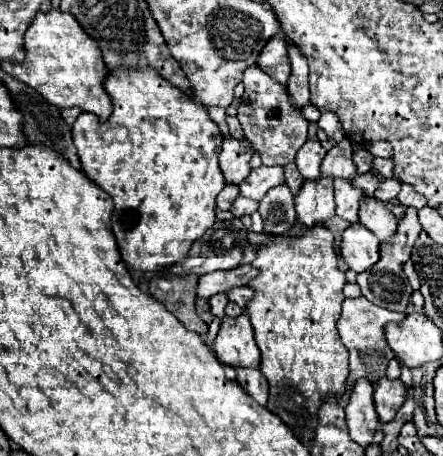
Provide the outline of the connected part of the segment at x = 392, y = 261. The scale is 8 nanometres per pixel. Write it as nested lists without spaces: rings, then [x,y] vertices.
[[[407,206],[403,218],[399,220],[397,236],[395,236],[393,240],[387,240],[385,244],[381,244],[381,258],[379,258],[379,262],[377,262],[373,268],[369,268],[369,270],[357,274],[357,284],[361,286],[361,294],[363,294],[367,300],[371,300],[371,302],[377,304],[377,306],[385,306],[387,310],[405,312],[405,308],[407,308],[407,304],[409,304],[409,298],[411,298],[411,294],[413,294],[413,288],[411,288],[411,284],[407,282],[407,276],[405,276],[405,272],[403,272],[403,264],[409,260],[413,242],[417,240],[419,232],[421,232],[421,224],[419,224],[419,220],[417,220],[417,210],[411,208],[411,206]]]

